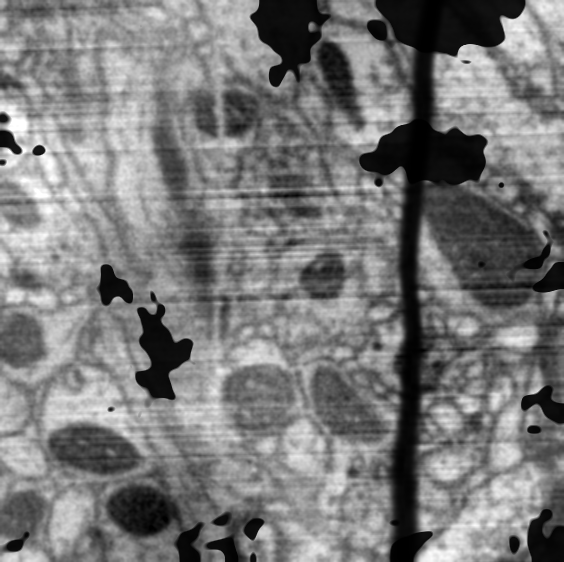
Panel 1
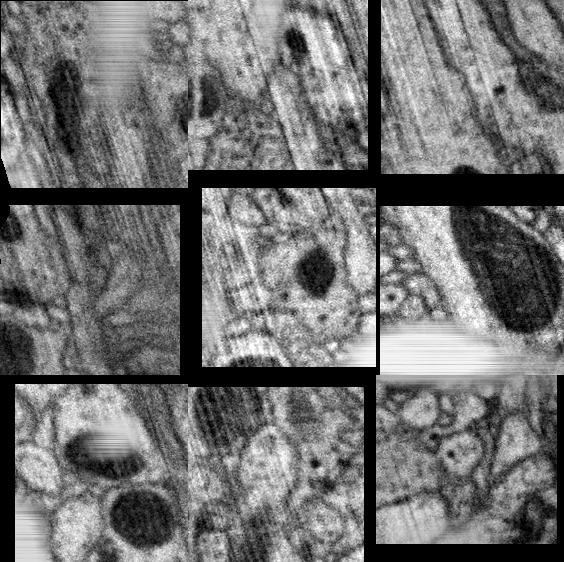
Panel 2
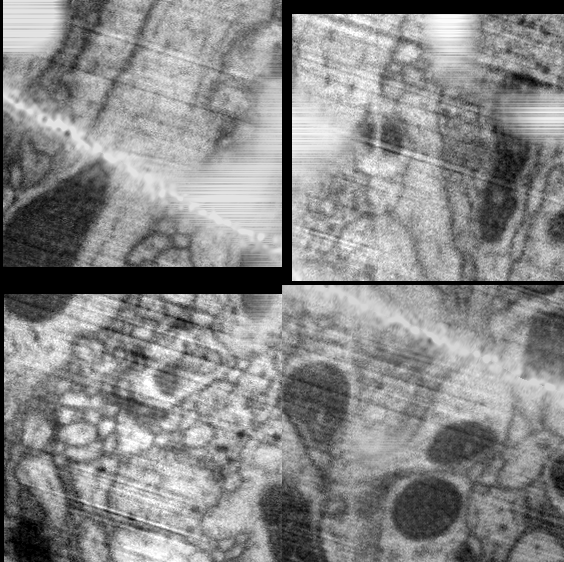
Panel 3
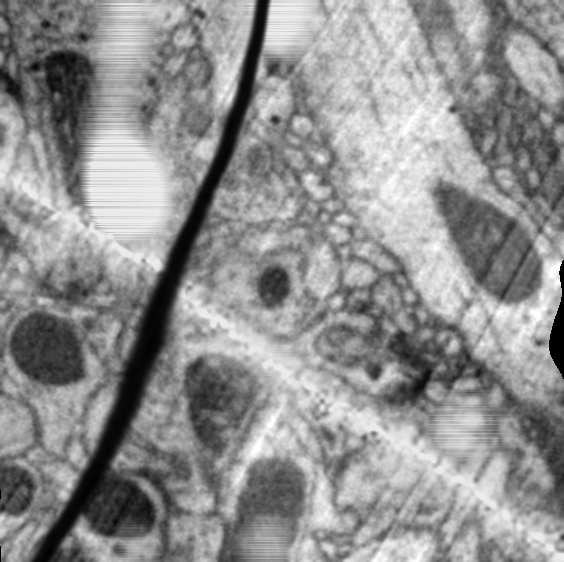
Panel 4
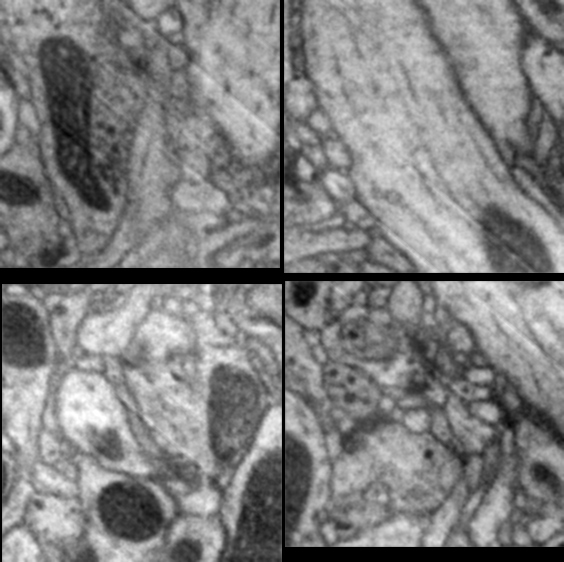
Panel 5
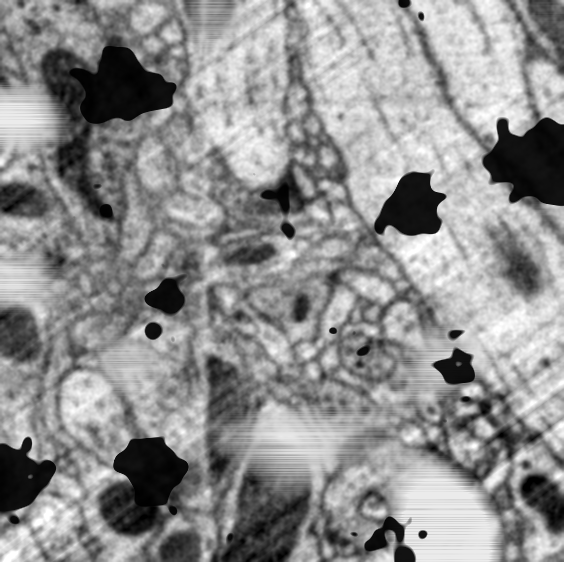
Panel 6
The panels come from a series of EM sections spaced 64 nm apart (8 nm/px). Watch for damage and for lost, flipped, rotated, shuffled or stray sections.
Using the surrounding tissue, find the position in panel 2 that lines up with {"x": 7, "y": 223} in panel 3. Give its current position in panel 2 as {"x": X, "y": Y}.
{"x": 554, "y": 260}

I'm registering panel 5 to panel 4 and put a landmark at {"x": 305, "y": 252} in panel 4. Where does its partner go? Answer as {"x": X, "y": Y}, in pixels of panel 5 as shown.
{"x": 333, "y": 257}

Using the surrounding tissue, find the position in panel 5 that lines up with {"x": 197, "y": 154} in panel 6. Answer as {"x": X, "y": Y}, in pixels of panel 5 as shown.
{"x": 195, "y": 141}

